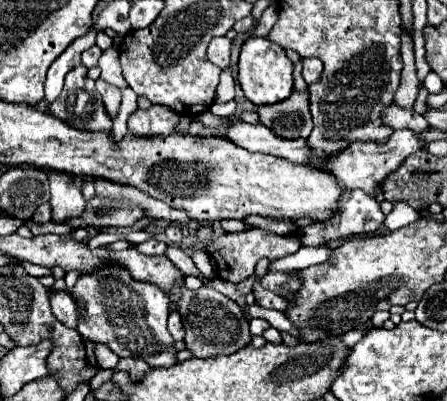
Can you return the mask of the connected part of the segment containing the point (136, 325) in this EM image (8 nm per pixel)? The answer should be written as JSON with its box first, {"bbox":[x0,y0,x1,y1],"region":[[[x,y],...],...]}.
{"bbox":[71,262,173,366],"region":[[[105,262],[97,272],[81,274],[71,296],[77,302],[77,332],[83,340],[109,346],[117,356],[145,360],[149,366],[173,366],[173,338],[167,330],[171,300],[155,284],[137,280],[117,262]]]}

